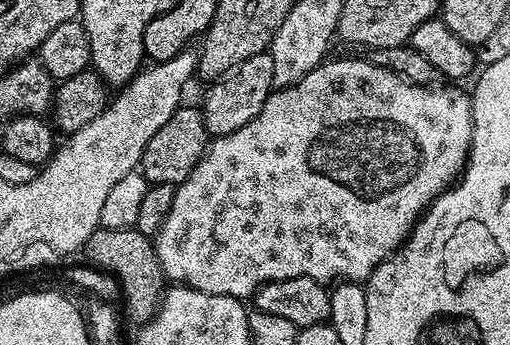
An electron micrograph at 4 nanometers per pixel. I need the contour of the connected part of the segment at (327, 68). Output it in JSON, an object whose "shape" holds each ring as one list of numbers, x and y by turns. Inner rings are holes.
{"shape":[[337,58,334,62,322,62,295,84,274,89,251,124,243,124,239,132,214,137,199,164,195,164,191,176,176,186,171,212,167,212,167,220,155,235,157,259,161,261,166,279,199,292,226,294,242,300,252,299,260,286,275,280,291,280,295,276,311,276,311,280,326,284,338,280,364,283,375,268,379,268,379,264,383,264,404,244,429,205,460,179,465,168,473,135,473,108,470,95,453,86,456,85,417,86,387,68,379,68,372,60]]}

